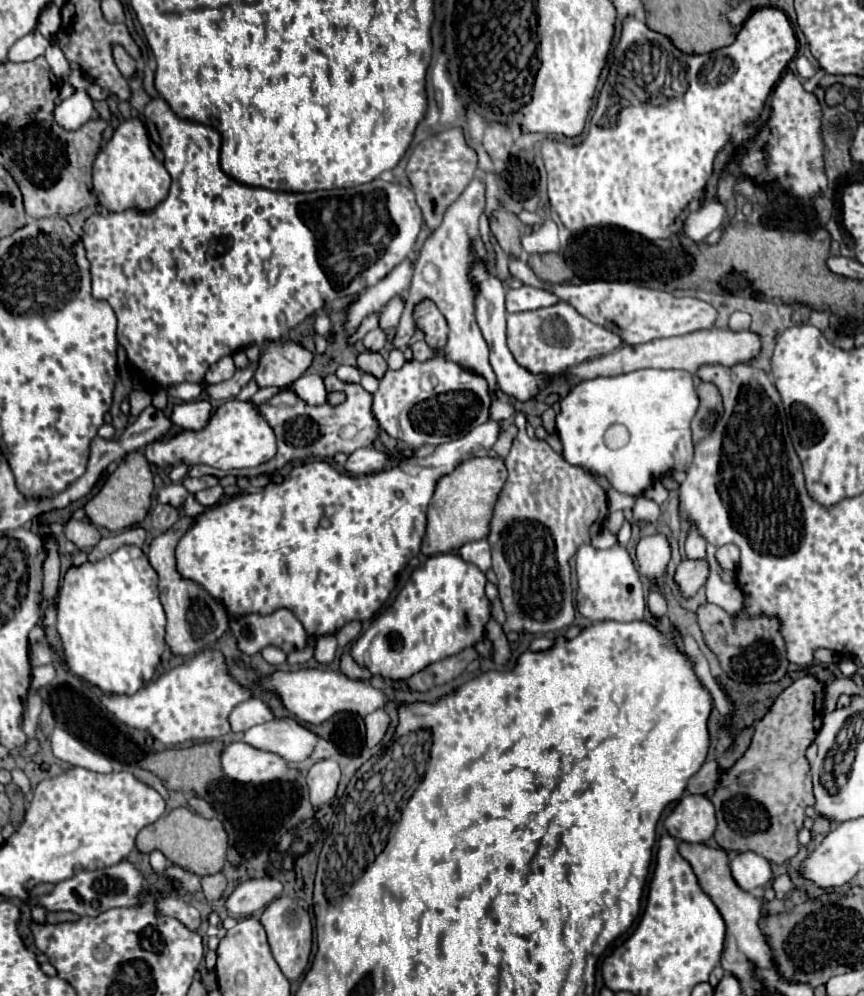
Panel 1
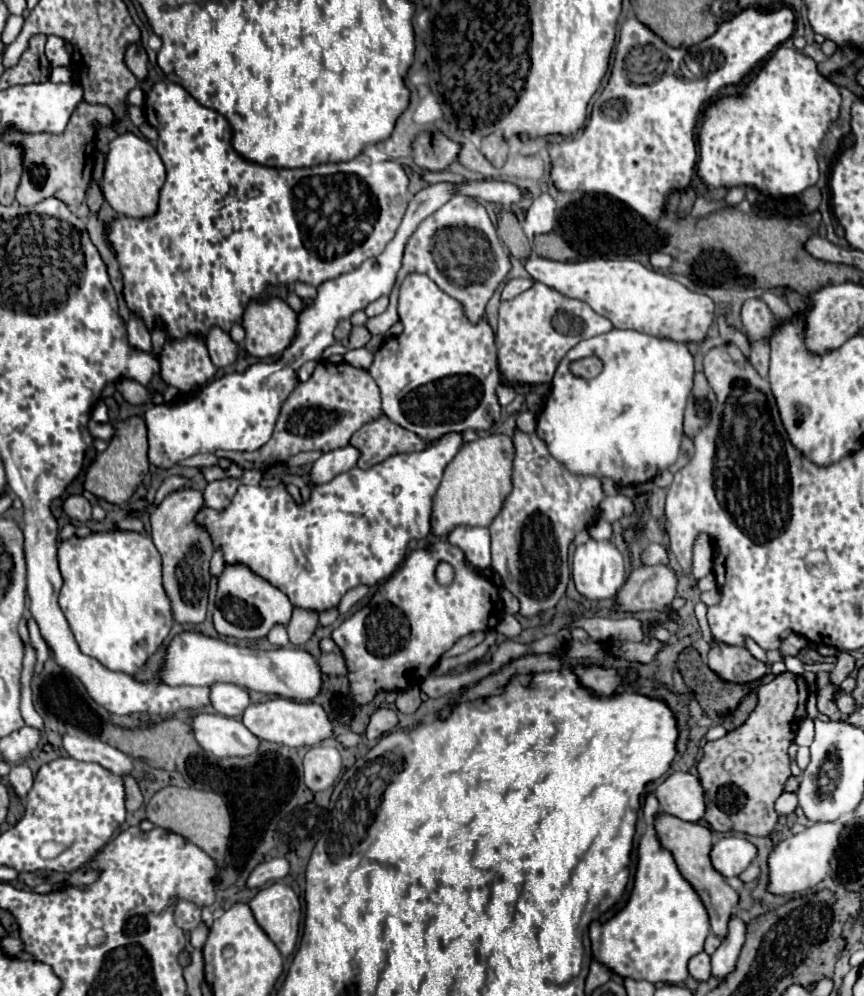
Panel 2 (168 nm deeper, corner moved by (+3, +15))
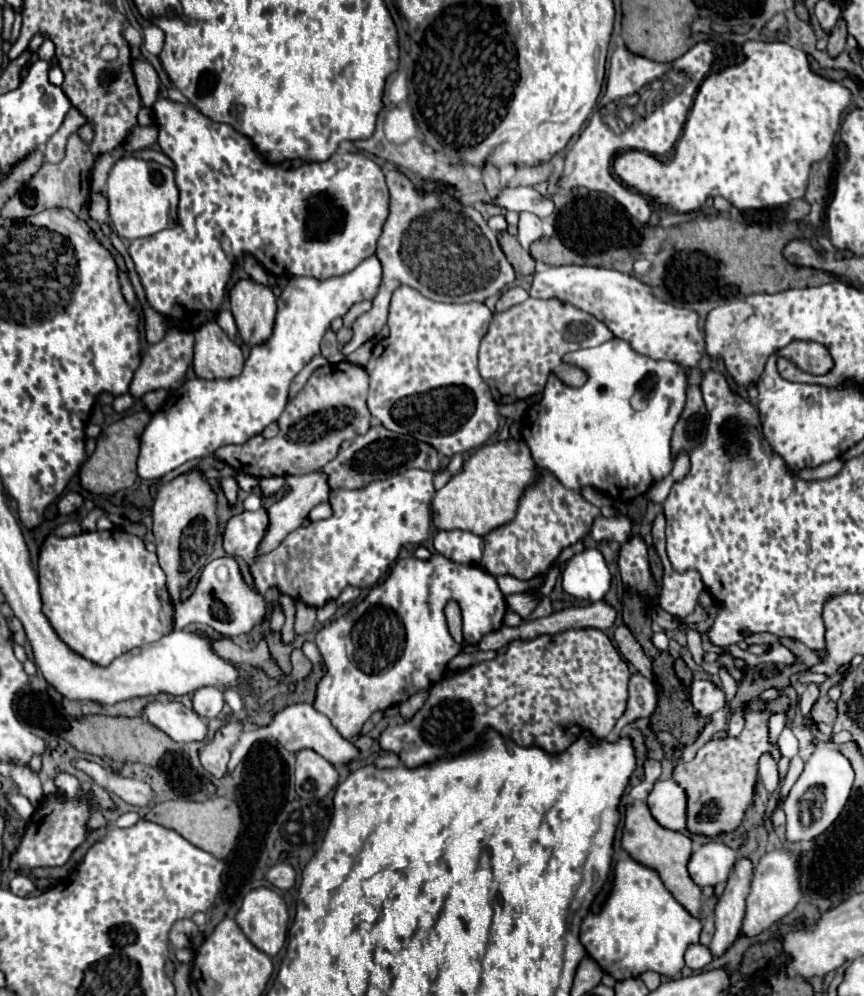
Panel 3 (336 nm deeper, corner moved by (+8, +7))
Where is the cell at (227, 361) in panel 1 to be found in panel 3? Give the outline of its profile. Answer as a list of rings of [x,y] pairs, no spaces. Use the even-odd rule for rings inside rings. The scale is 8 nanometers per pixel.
[[[207,322],[195,332],[193,370],[199,378],[233,378],[243,368],[241,348],[227,338],[217,322]]]

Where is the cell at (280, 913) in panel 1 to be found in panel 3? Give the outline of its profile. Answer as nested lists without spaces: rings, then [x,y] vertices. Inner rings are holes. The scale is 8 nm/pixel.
[[[255,888],[243,898],[243,906],[235,916],[239,928],[243,934],[251,940],[253,946],[263,950],[269,956],[277,956],[279,950],[285,944],[287,938],[287,924],[289,924],[289,912],[285,906],[285,900],[271,888]]]

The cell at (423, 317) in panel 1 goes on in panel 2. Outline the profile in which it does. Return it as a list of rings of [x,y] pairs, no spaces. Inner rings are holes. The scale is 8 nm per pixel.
[[[408,274],[406,280],[402,282],[400,286],[400,300],[398,300],[398,316],[400,316],[400,322],[404,326],[402,334],[400,336],[394,336],[394,338],[388,338],[376,352],[374,352],[374,362],[370,364],[368,372],[370,376],[376,380],[378,388],[380,388],[380,396],[382,396],[382,412],[396,424],[400,424],[402,428],[418,434],[422,440],[426,440],[428,444],[434,444],[438,442],[444,434],[450,434],[450,432],[464,432],[468,428],[480,432],[480,430],[490,430],[498,420],[500,420],[500,404],[498,404],[498,398],[496,398],[496,386],[500,384],[500,376],[498,376],[498,360],[496,360],[496,346],[494,346],[494,330],[492,326],[488,324],[486,318],[478,320],[478,324],[472,324],[466,314],[464,314],[464,306],[450,298],[448,294],[444,294],[428,276],[424,274]]]

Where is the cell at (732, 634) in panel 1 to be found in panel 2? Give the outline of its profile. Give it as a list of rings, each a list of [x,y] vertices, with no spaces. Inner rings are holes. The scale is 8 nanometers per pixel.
[[[720,642],[712,646],[706,666],[716,672],[720,680],[732,684],[750,684],[766,674],[766,664],[756,660],[746,648],[726,646]]]

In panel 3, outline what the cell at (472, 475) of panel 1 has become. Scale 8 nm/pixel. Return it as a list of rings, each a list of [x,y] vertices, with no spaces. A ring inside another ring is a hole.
[[[509,438],[505,442],[485,444],[471,454],[463,470],[455,474],[431,502],[431,520],[437,530],[467,530],[477,536],[507,524],[515,518],[517,500],[537,478],[537,466],[523,440]]]

